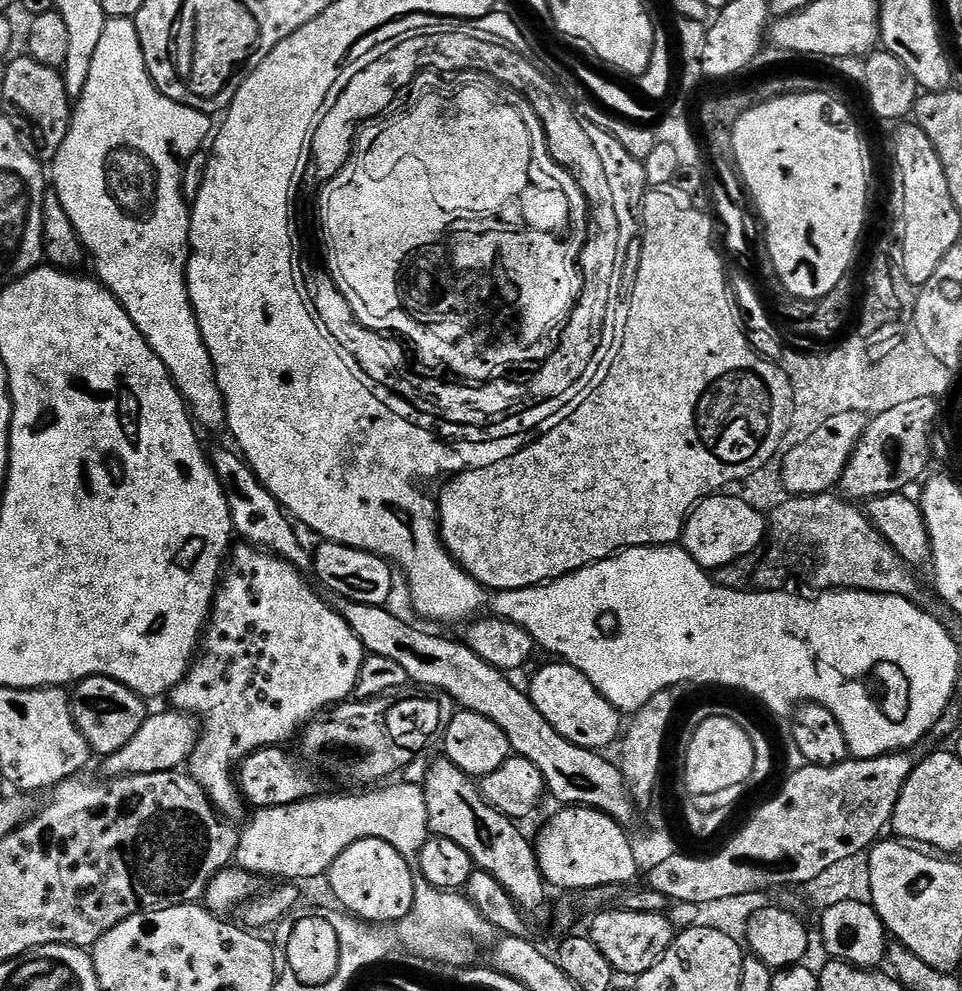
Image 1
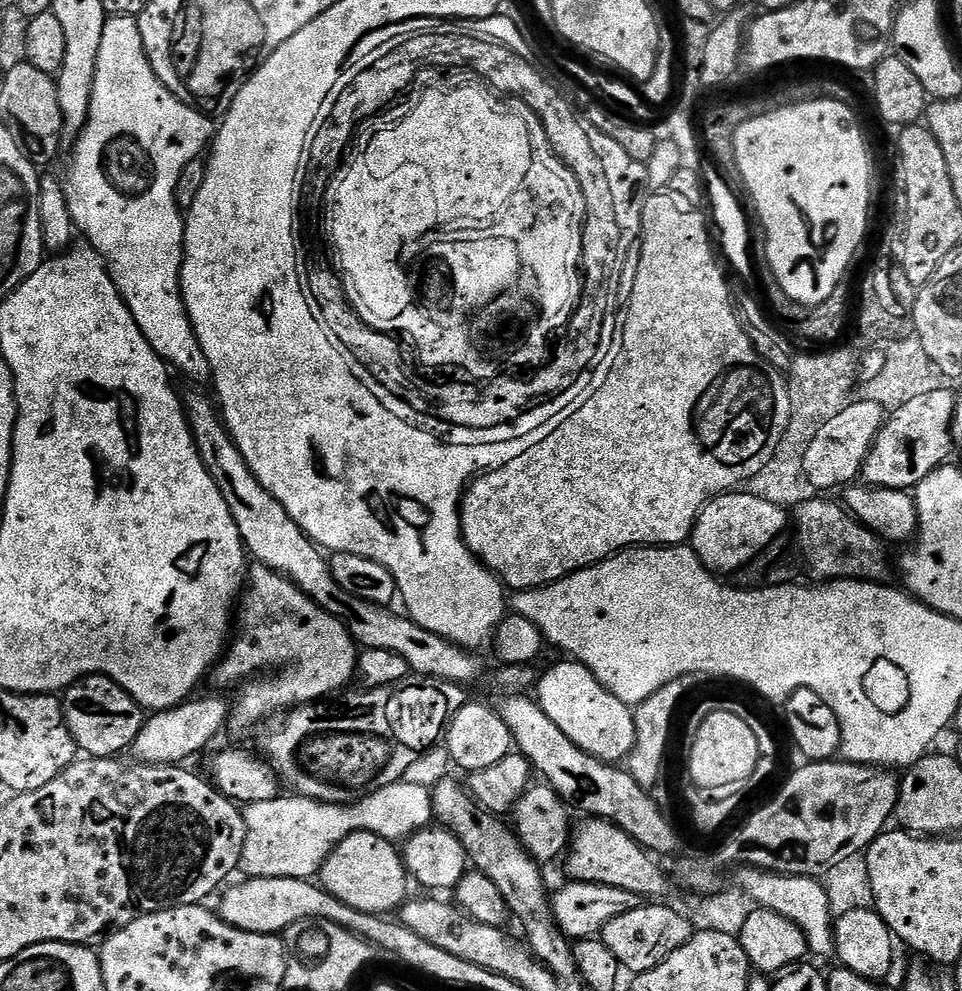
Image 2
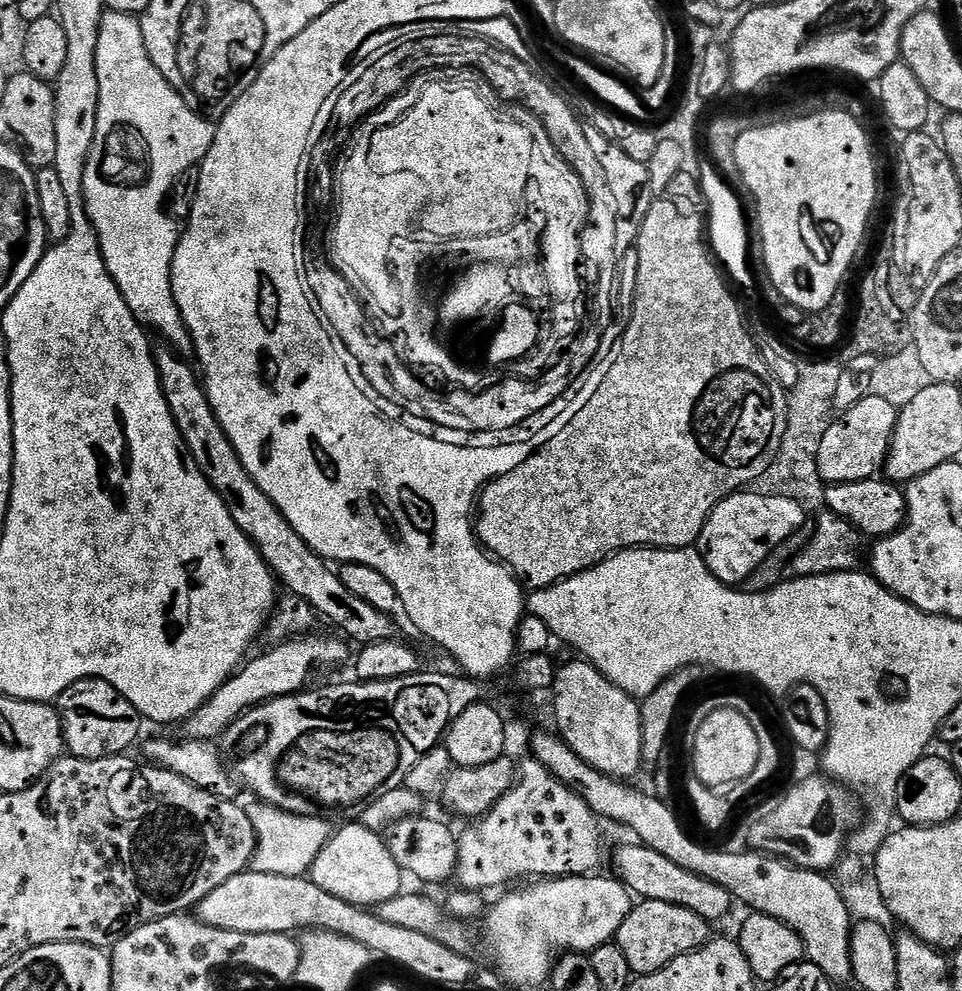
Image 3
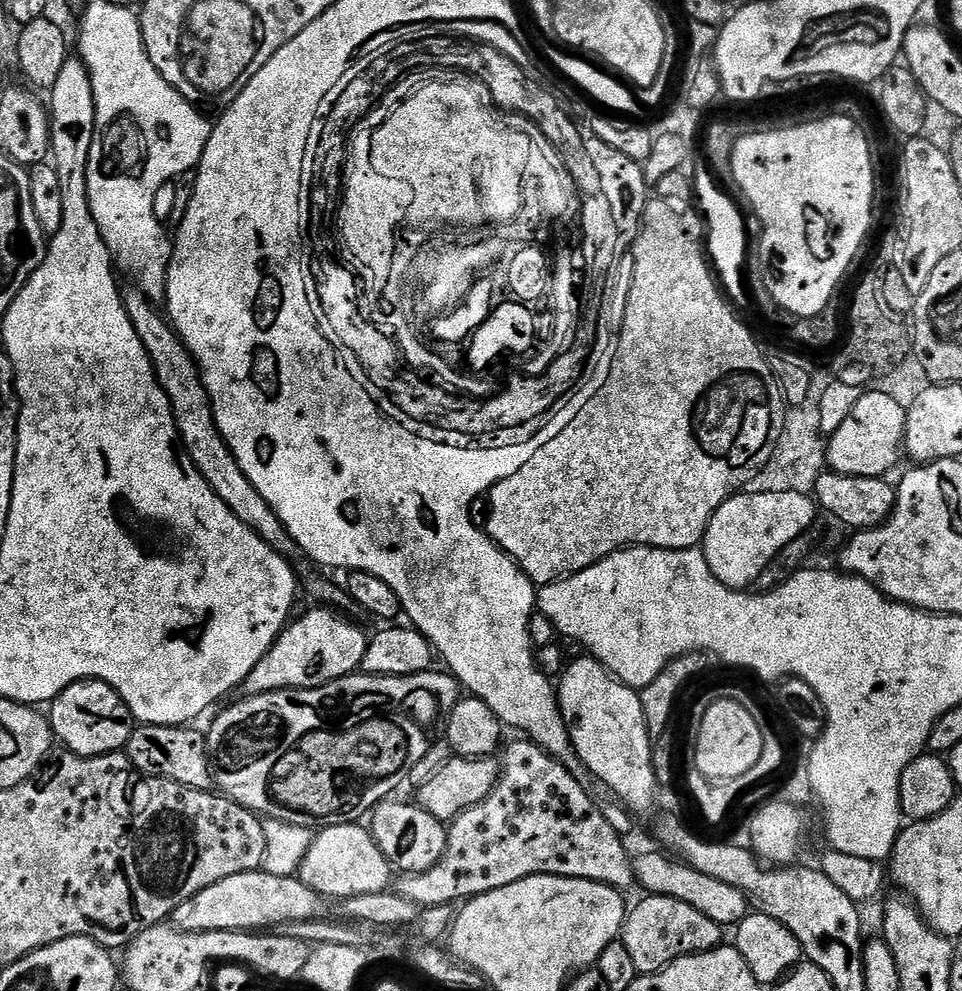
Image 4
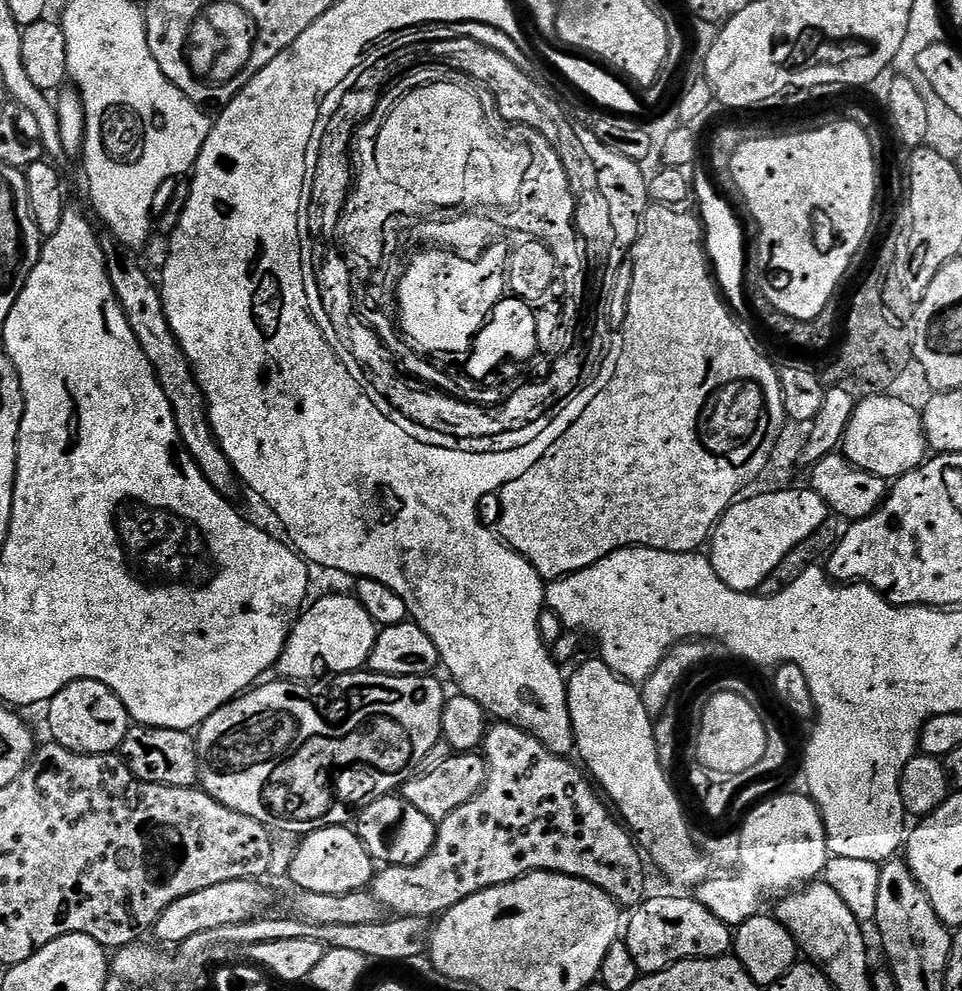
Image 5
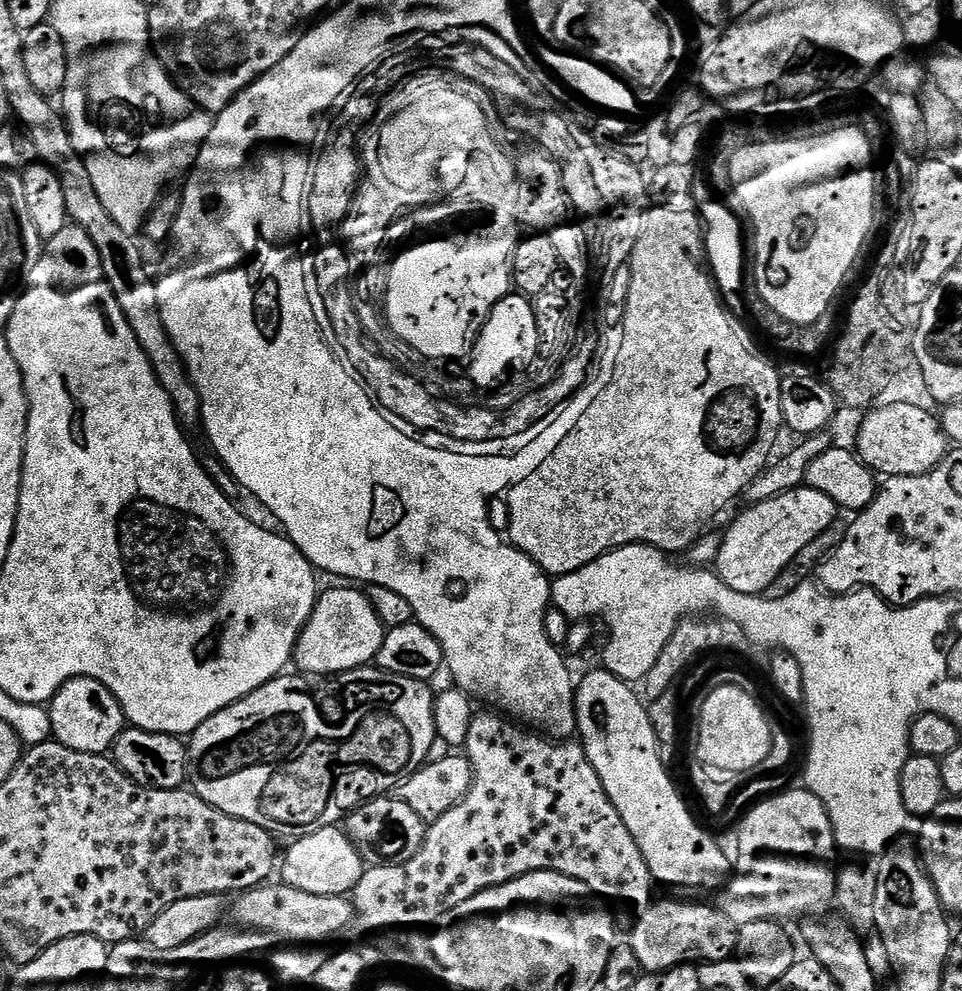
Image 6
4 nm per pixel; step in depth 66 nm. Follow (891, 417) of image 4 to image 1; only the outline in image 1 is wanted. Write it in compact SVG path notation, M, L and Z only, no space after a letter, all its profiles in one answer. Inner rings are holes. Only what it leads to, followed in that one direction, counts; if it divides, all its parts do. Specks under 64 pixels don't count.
M860 412L850 414L834 414L819 428L802 446L794 446L783 453L784 465L779 465L778 471L784 489L792 496L817 496L823 492L832 492L839 485L842 474L858 446L868 425L869 417Z

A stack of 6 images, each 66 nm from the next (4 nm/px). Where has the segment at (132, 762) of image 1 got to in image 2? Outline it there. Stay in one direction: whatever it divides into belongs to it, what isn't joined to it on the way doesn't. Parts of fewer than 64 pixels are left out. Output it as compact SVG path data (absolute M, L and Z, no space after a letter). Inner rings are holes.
M204 696L201 700L189 698L177 708L167 708L165 712L153 712L145 719L138 738L133 742L131 751L136 752L135 759L142 764L175 764L177 766L188 762L191 756L196 756L216 735L225 731L230 711L229 701L220 696Z

